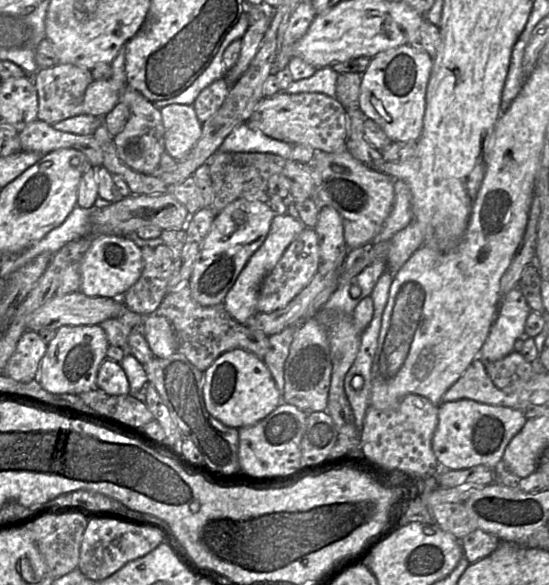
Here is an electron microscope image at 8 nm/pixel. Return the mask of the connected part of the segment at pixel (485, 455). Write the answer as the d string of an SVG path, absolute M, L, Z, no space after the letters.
M469 399L440 403L432 450L438 463L449 470L461 470L478 465L495 468L502 461L508 443L521 431L526 420L525 415L519 410Z

